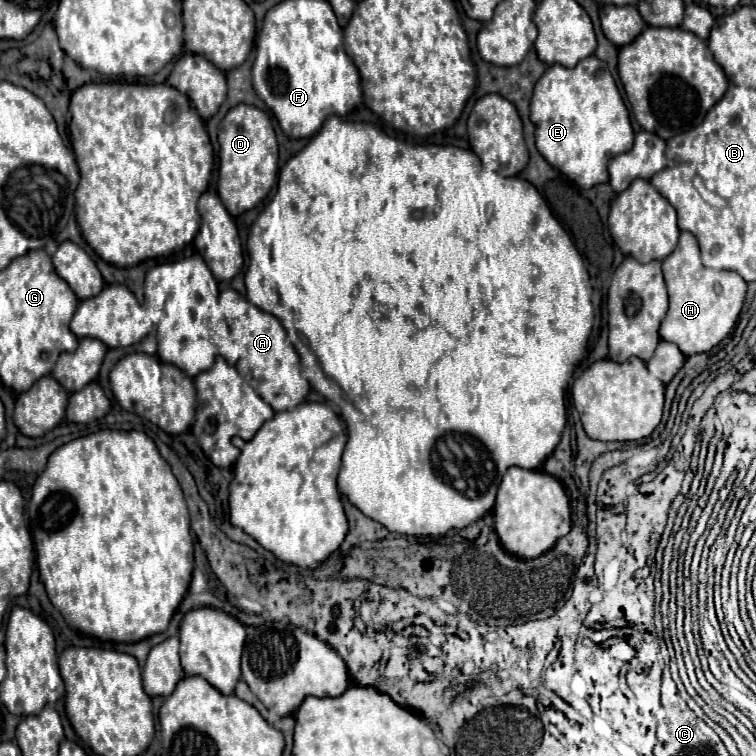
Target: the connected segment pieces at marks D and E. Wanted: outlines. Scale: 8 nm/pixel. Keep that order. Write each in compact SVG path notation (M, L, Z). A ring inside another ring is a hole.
M238 104L234 106L218 128L220 140L220 176L218 176L218 196L232 216L238 216L254 208L264 200L276 182L278 174L278 142L272 120L268 112Z
M596 56L582 60L574 68L550 66L534 88L530 118L536 126L536 146L542 156L582 188L608 182L608 162L628 152L634 142L628 108L606 62Z

